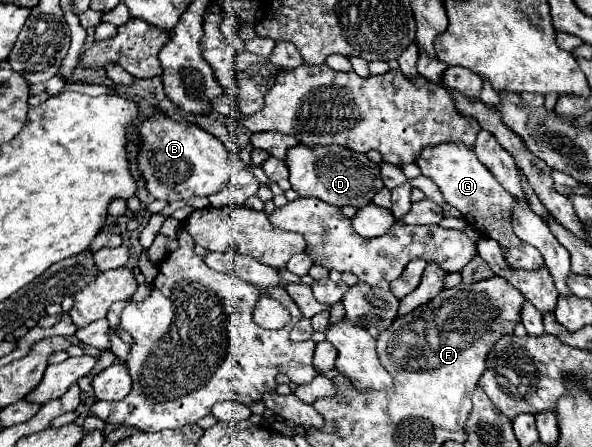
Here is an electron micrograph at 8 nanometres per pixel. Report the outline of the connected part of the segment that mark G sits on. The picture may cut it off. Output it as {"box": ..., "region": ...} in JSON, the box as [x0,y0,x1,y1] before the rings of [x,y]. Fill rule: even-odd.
{"box":[415,143,543,269],"region":[[[441,143],[435,147],[425,147],[419,155],[415,165],[421,169],[421,175],[429,177],[441,191],[445,203],[457,207],[465,221],[473,225],[483,237],[491,237],[499,243],[503,257],[509,267],[513,269],[539,269],[543,267],[543,257],[533,249],[533,245],[521,241],[517,235],[513,235],[511,229],[511,207],[527,205],[527,201],[517,201],[513,195],[509,195],[499,181],[481,165],[475,151],[461,145],[461,143]]]}

